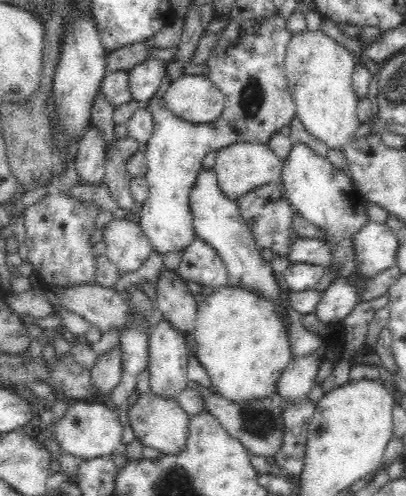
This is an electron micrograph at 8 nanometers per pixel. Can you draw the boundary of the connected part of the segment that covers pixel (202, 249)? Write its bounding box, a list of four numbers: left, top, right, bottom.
[175,238,229,288]

